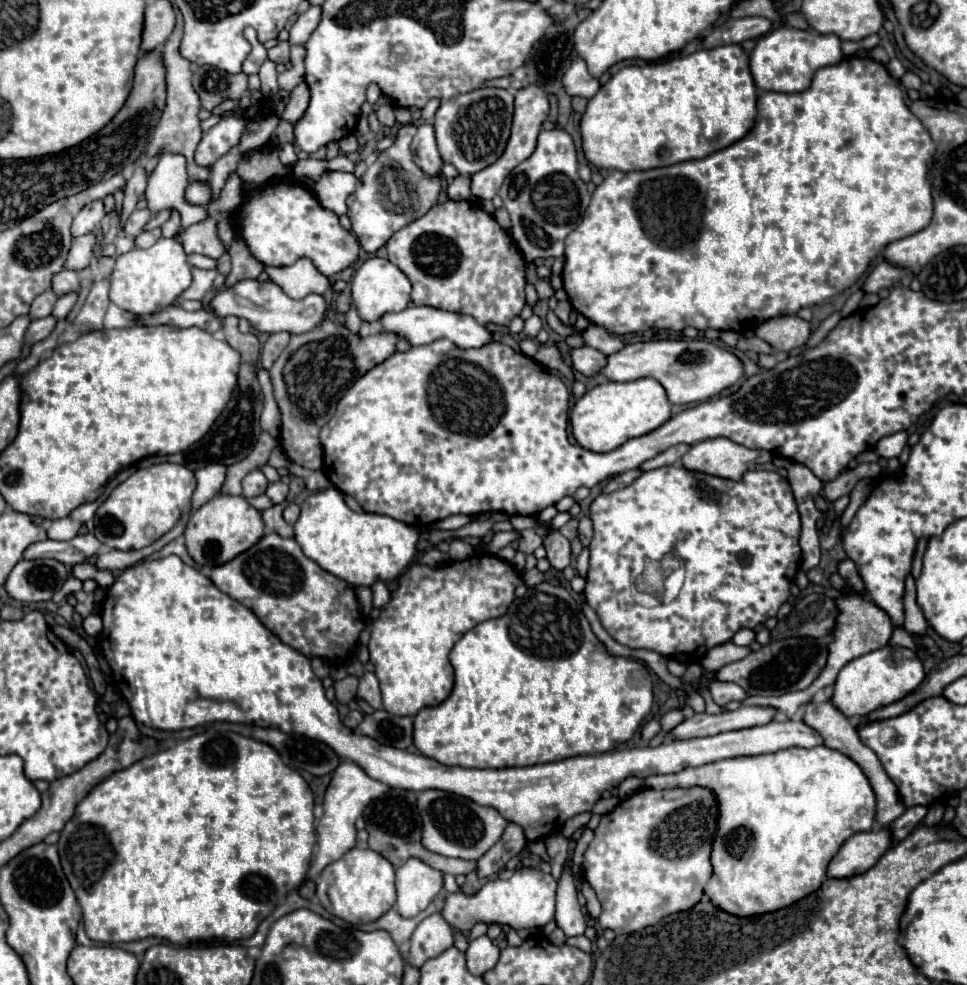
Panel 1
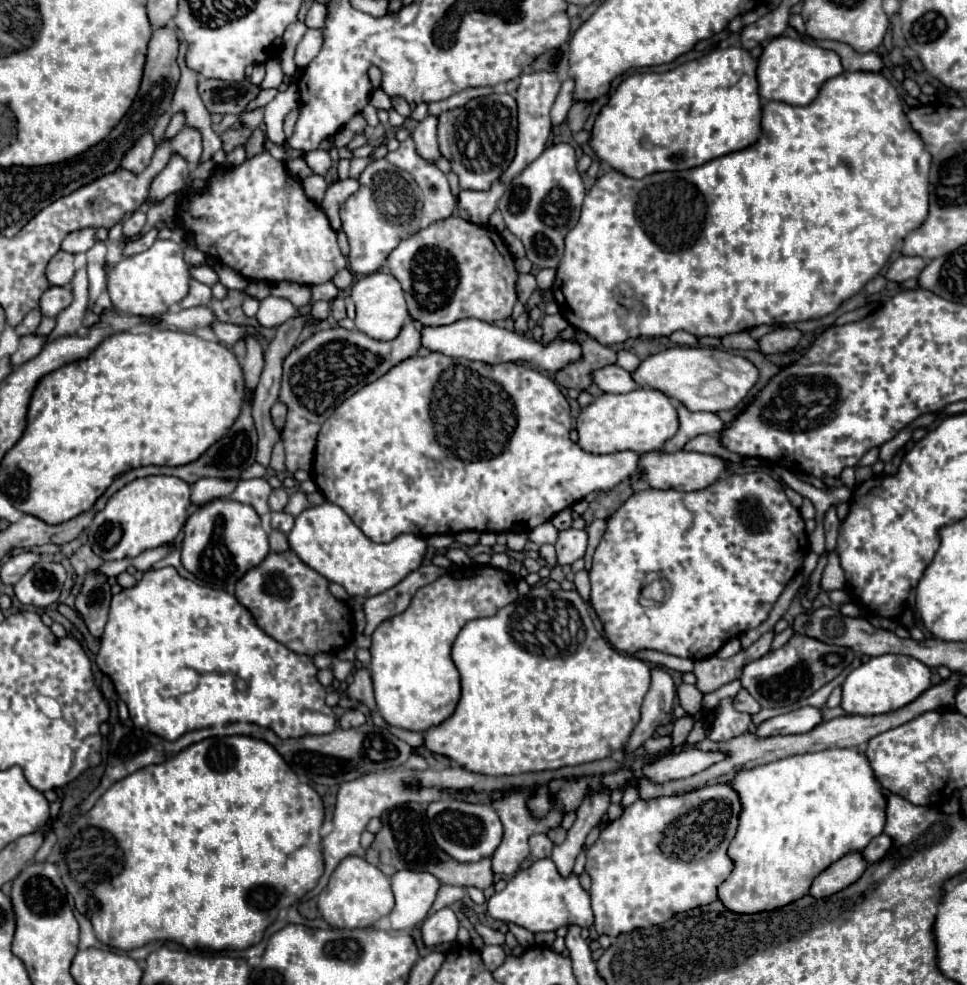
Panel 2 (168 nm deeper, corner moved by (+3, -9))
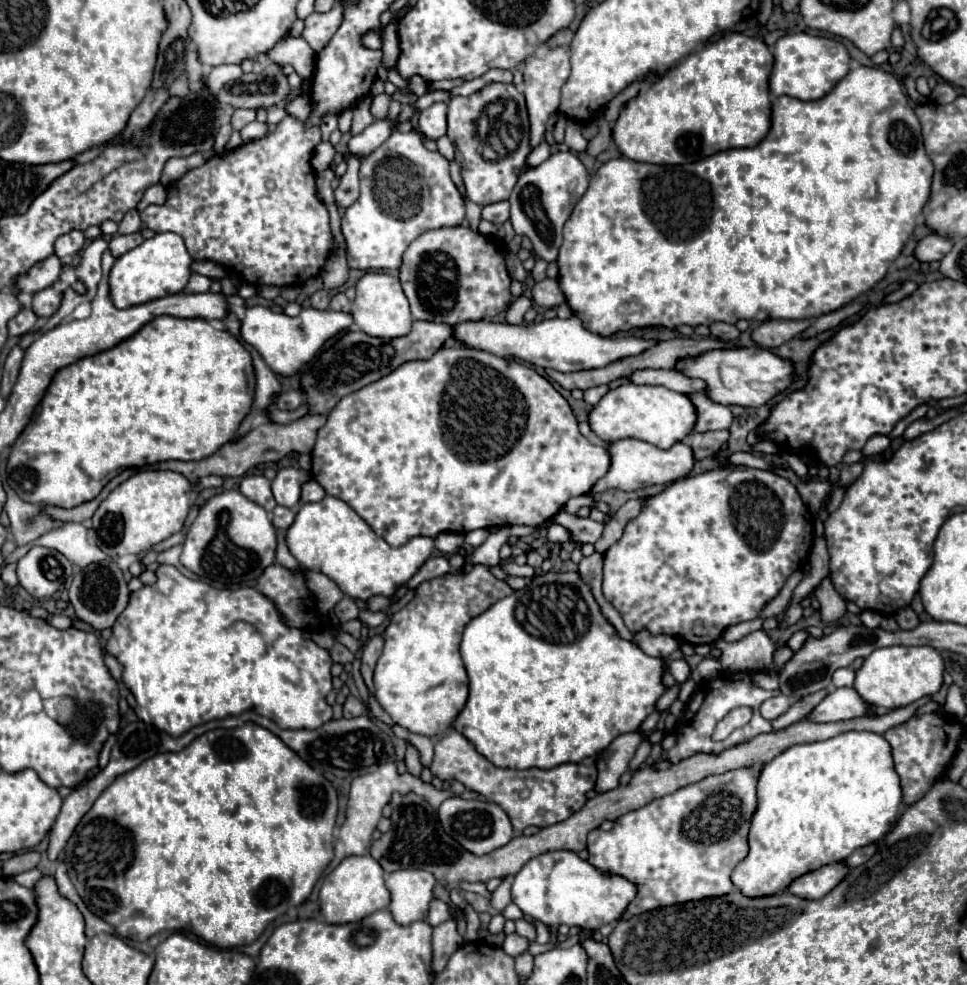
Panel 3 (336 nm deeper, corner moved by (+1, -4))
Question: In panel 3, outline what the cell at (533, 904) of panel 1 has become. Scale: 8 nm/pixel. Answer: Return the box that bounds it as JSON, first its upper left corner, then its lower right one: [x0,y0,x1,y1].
[511,850,637,930]

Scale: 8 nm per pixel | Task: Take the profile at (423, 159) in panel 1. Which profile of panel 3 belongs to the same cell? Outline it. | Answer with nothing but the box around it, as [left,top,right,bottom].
[419,102,447,140]

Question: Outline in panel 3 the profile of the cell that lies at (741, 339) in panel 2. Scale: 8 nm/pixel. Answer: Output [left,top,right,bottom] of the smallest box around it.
[709,322,741,340]

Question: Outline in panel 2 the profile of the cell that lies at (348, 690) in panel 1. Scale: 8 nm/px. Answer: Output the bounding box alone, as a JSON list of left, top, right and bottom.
[345,667,375,709]

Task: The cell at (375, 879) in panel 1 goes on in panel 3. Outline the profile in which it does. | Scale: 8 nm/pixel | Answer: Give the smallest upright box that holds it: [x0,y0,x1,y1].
[319,854,389,924]

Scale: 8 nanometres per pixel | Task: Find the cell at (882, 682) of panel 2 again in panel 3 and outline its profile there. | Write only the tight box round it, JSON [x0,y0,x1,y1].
[855,646,945,708]

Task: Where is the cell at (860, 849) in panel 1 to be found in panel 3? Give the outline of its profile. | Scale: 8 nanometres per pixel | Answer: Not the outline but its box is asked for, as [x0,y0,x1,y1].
[787,862,847,900]

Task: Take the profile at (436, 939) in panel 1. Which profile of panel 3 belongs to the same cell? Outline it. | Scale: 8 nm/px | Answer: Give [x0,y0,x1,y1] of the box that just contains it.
[427,898,451,926]

